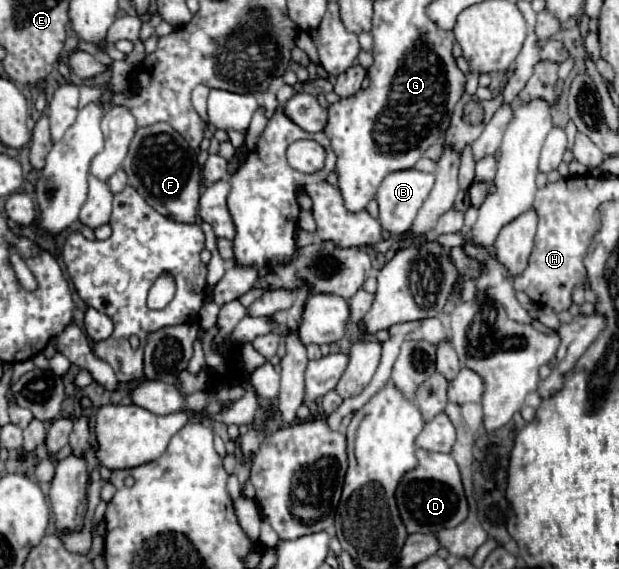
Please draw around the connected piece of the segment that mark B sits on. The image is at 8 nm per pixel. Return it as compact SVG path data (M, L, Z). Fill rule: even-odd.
M403 169L403 171L393 171L389 173L379 191L377 191L377 203L379 203L379 221L385 233L393 233L393 235L401 235L407 229L411 229L413 219L417 217L417 211L421 209L421 205L425 203L431 187L435 183L435 175L431 173L421 173L417 169Z

